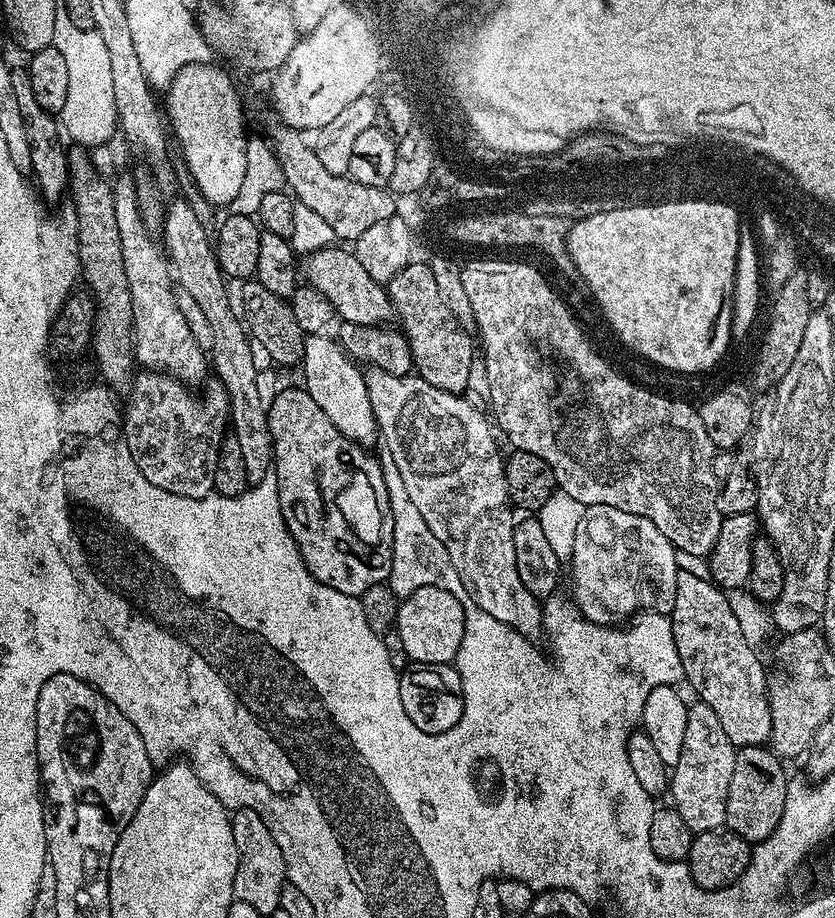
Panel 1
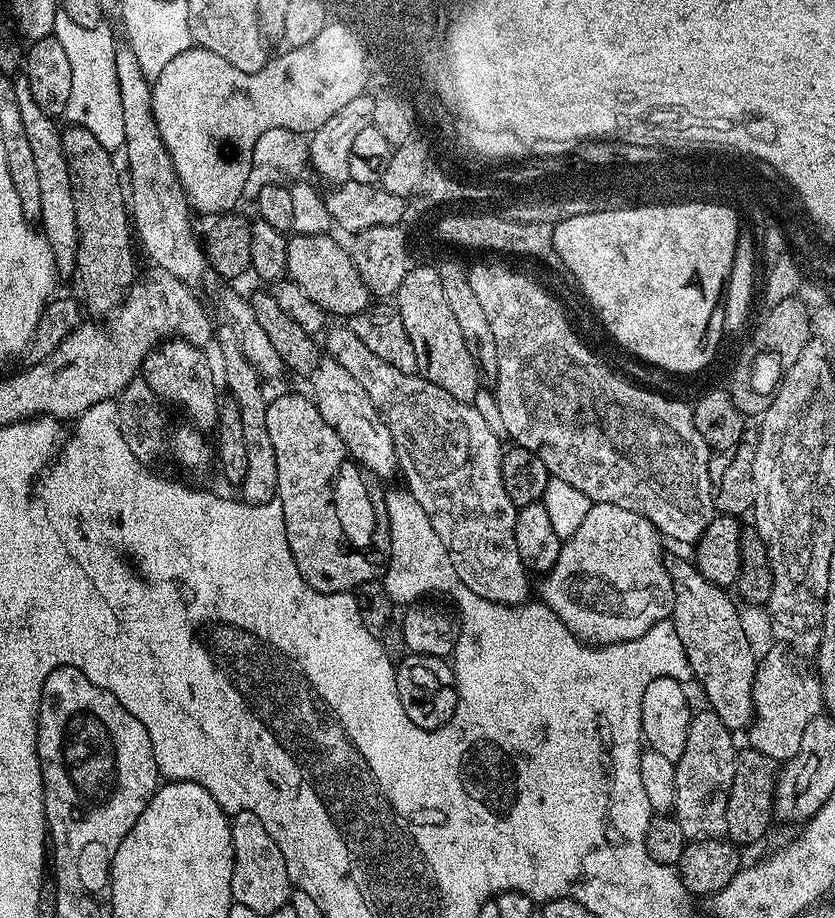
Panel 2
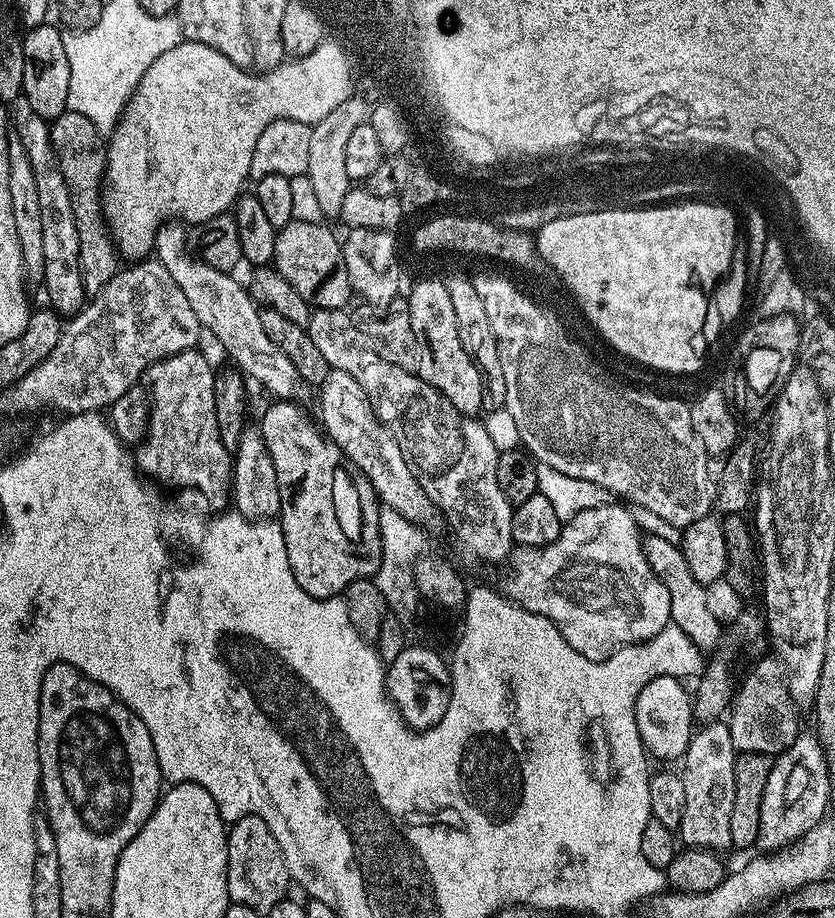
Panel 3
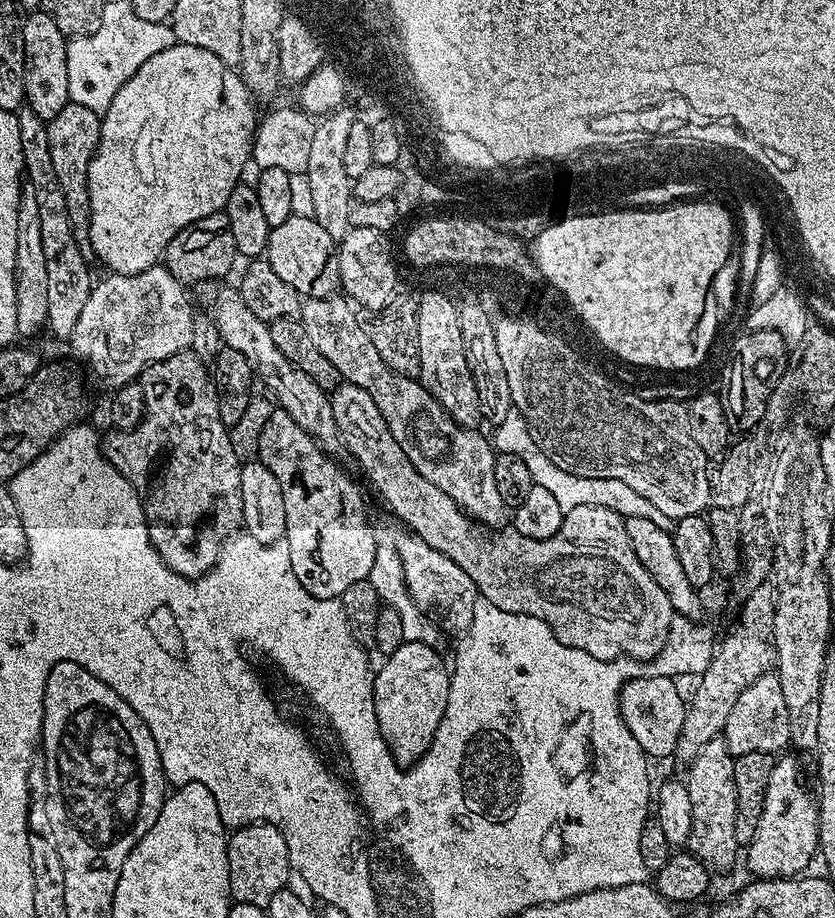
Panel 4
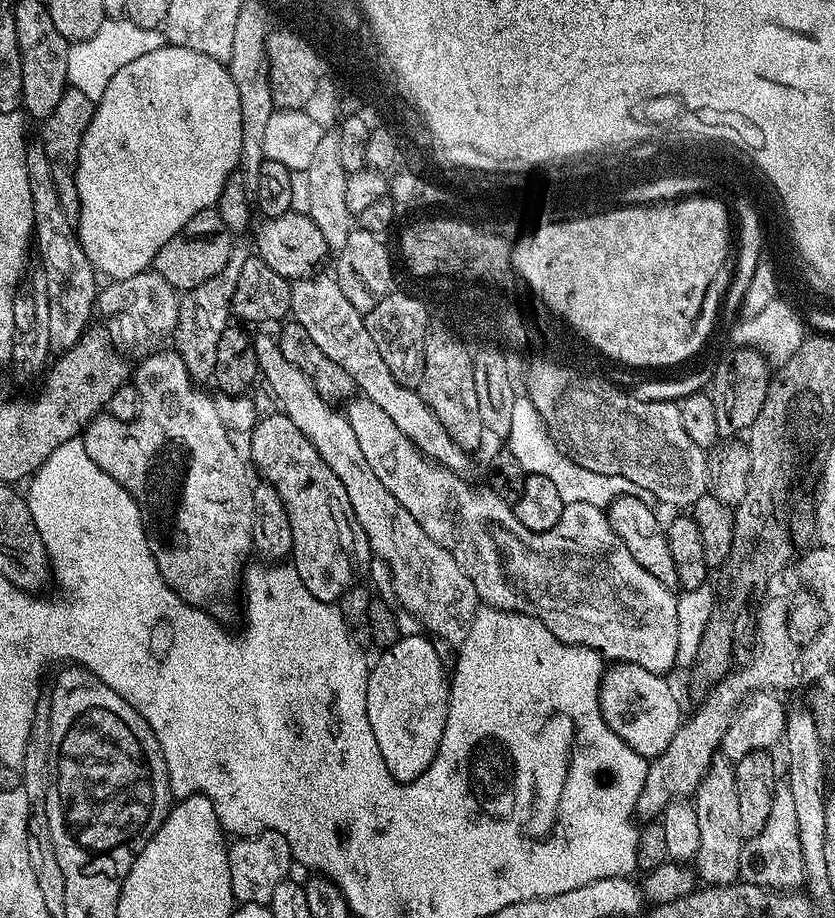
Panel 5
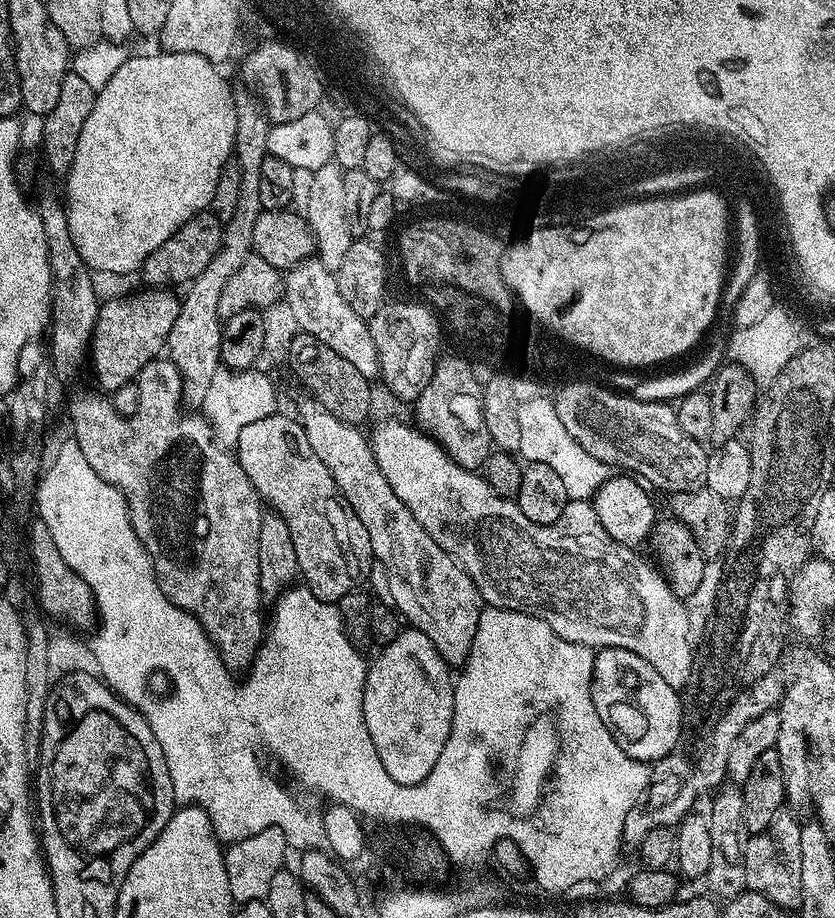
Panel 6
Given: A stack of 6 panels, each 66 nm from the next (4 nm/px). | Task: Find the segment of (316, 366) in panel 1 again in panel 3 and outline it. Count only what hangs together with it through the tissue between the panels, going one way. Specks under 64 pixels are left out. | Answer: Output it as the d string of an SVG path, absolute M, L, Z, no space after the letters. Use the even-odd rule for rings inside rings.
M332 370L329 371L326 382L319 385L318 392L320 392L318 420L323 431L328 439L334 441L344 451L346 458L350 462L354 462L354 466L358 466L358 470L362 470L362 474L368 479L370 486L374 486L381 505L398 510L398 514L402 514L410 522L421 526L427 526L432 519L437 519L438 513L436 507L432 505L432 499L424 493L422 486L418 486L418 478L414 478L406 458L402 458L402 450L398 450L398 442L390 434L387 426L377 418L375 410L370 406L370 398L366 398L366 390L362 390L362 386L358 386L358 382L354 382L354 378L350 378L350 374Z

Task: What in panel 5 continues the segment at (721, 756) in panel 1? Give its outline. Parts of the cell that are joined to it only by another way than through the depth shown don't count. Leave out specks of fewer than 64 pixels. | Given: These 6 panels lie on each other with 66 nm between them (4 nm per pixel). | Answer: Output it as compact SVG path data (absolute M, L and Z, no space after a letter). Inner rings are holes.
M716 758L708 768L704 780L697 786L694 795L698 814L698 854L694 861L694 871L708 886L734 884L741 879L740 859L745 843L738 815L738 786L736 770L729 761Z

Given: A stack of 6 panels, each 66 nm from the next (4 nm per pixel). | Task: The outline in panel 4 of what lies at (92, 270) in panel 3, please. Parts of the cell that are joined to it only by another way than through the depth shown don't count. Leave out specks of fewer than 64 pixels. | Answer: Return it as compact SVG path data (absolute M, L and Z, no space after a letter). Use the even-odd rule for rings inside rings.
M69 102L62 106L59 114L47 121L50 142L50 162L54 162L54 174L58 174L58 186L62 186L62 198L66 198L66 214L70 214L72 233L80 253L86 258L92 256L90 230L90 190L88 189L88 167L100 141L101 113L87 106Z

